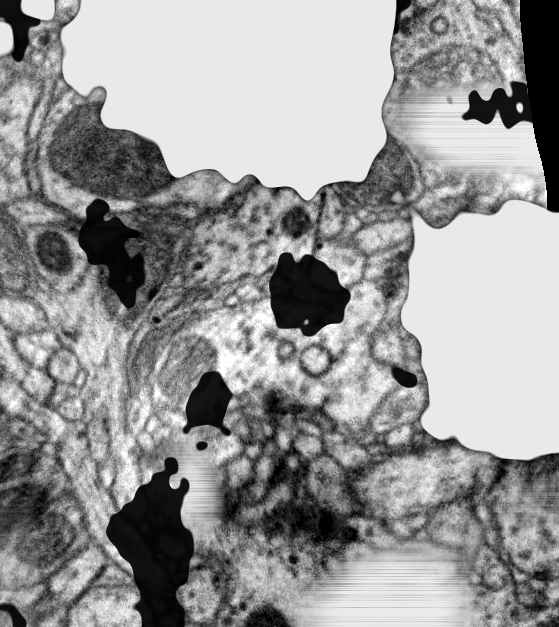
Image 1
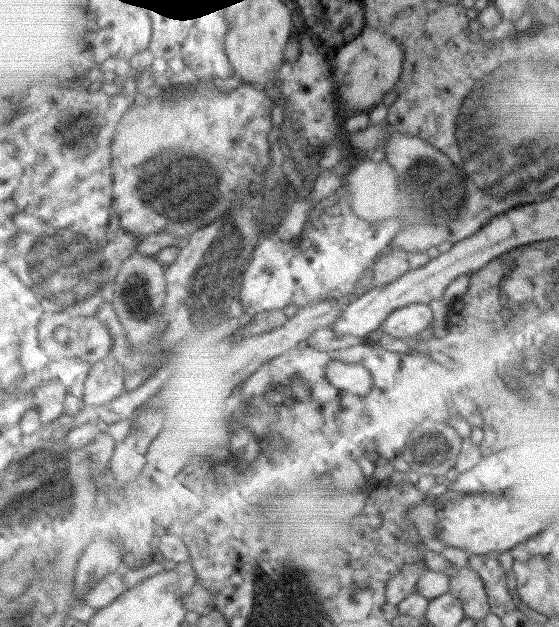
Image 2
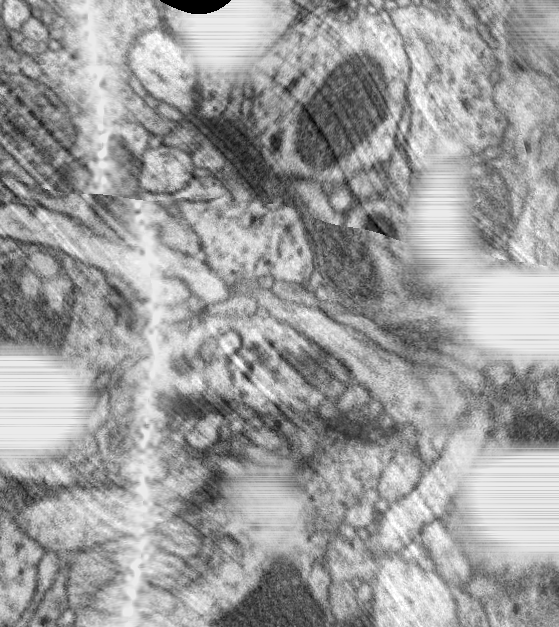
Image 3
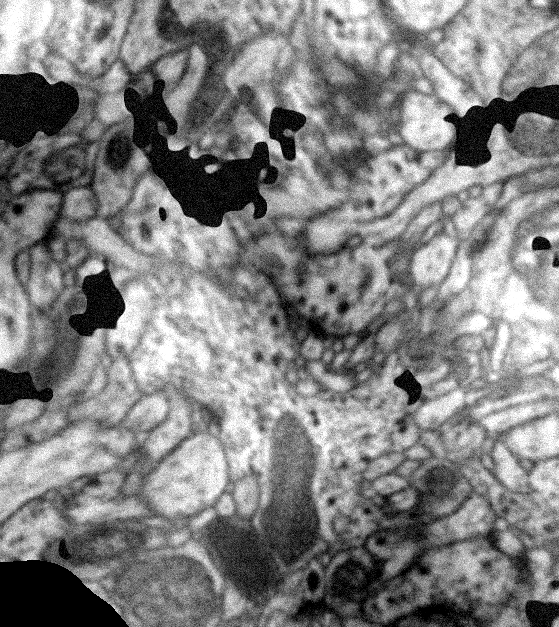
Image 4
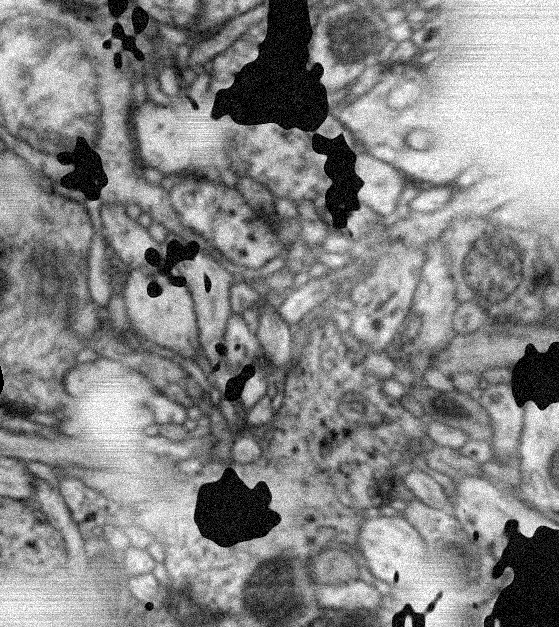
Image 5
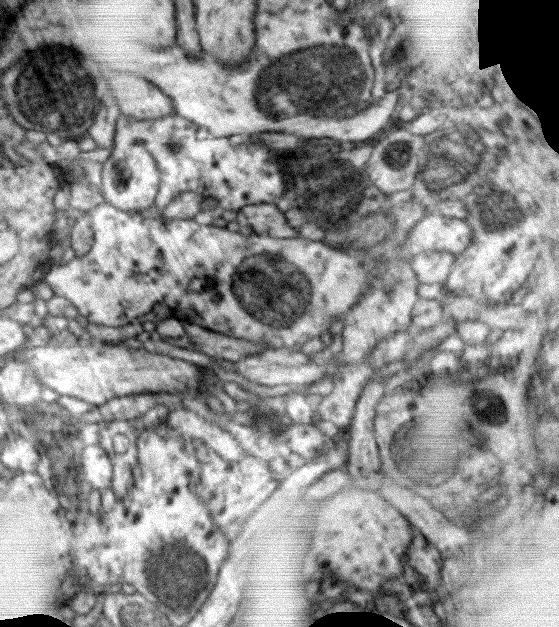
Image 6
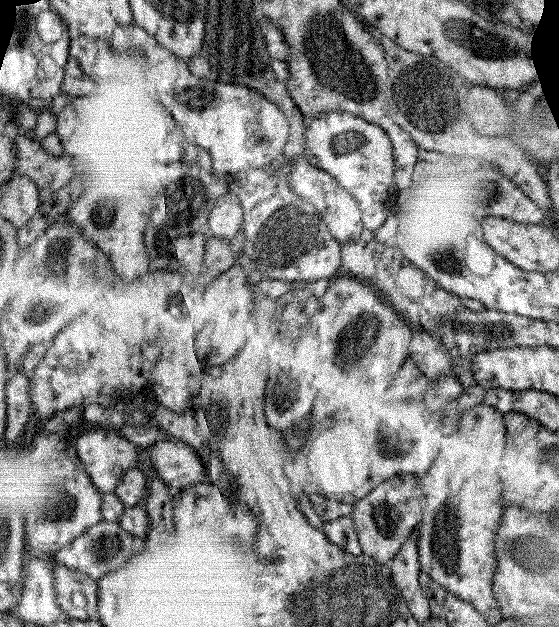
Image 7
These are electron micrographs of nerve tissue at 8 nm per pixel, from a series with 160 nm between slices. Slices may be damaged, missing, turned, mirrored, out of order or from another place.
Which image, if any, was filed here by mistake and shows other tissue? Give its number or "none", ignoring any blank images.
7

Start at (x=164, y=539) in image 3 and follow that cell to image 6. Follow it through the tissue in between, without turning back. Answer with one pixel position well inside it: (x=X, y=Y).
(x=120, y=440)

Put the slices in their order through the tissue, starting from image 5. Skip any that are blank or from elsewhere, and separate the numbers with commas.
5, 4, 2, 3, 1, 6

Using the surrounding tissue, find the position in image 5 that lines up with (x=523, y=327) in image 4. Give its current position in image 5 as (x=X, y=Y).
(x=55, y=373)

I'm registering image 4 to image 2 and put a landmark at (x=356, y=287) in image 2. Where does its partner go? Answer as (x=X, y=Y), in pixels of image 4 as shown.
(x=398, y=216)

